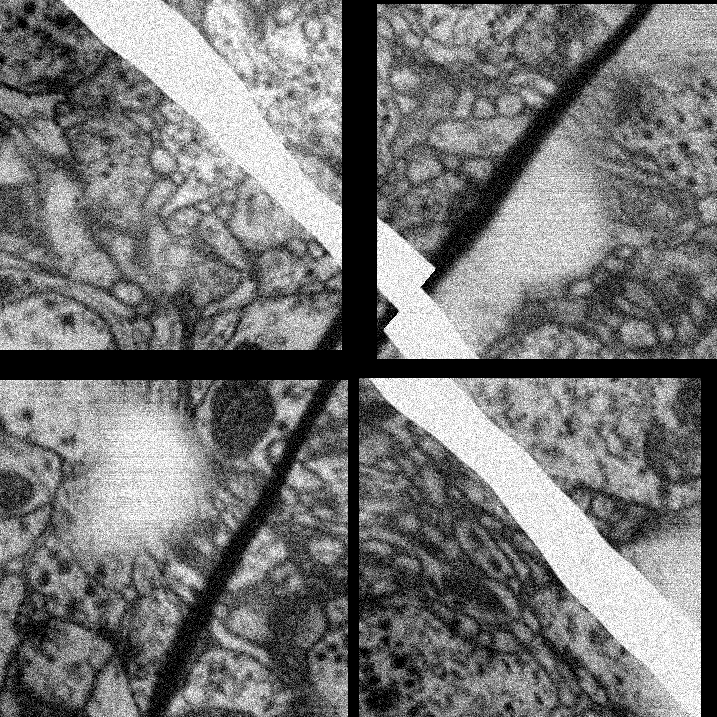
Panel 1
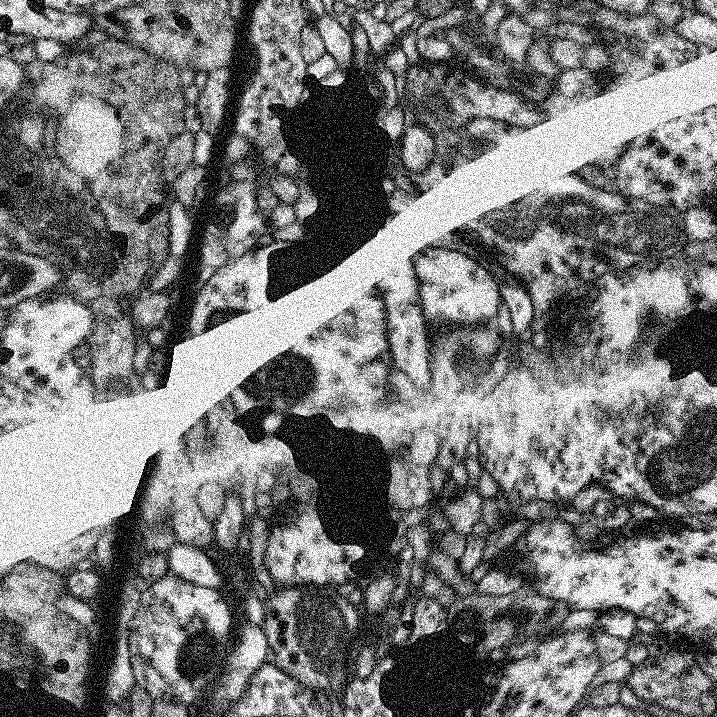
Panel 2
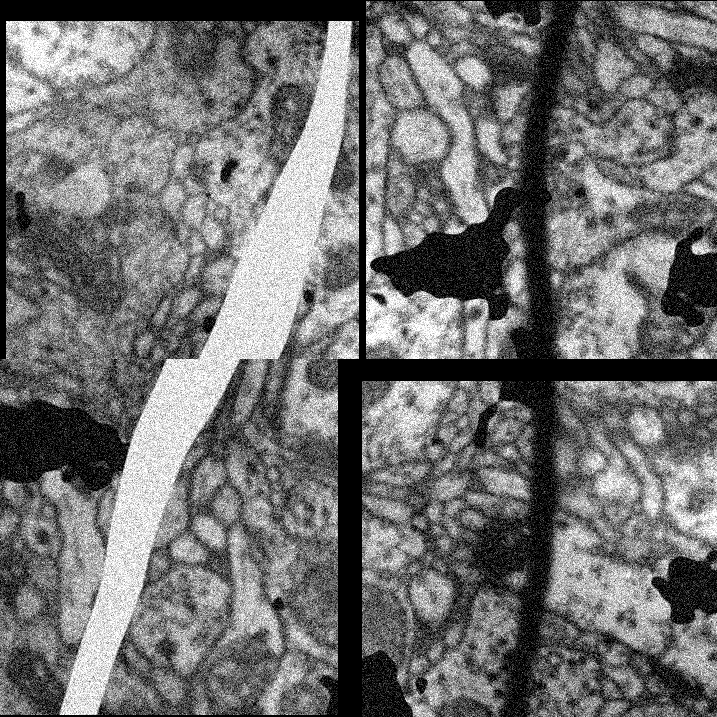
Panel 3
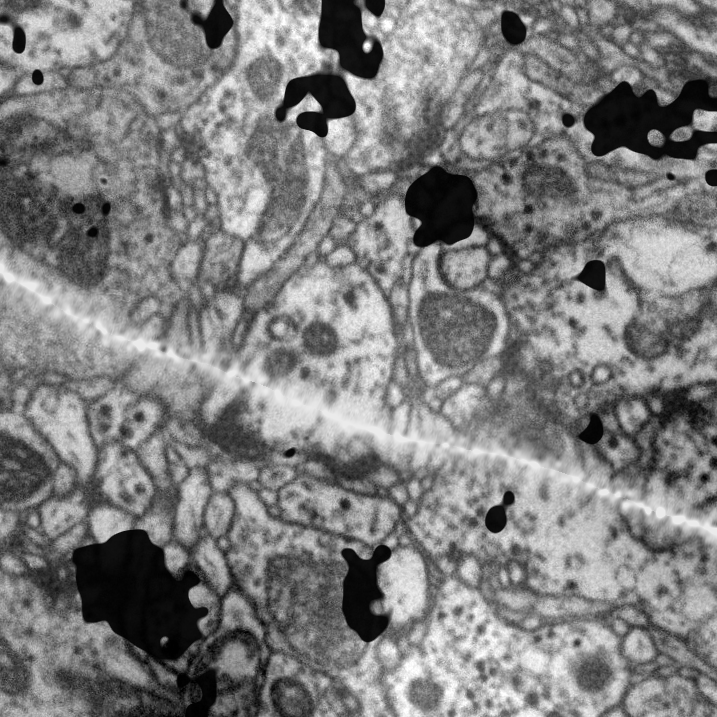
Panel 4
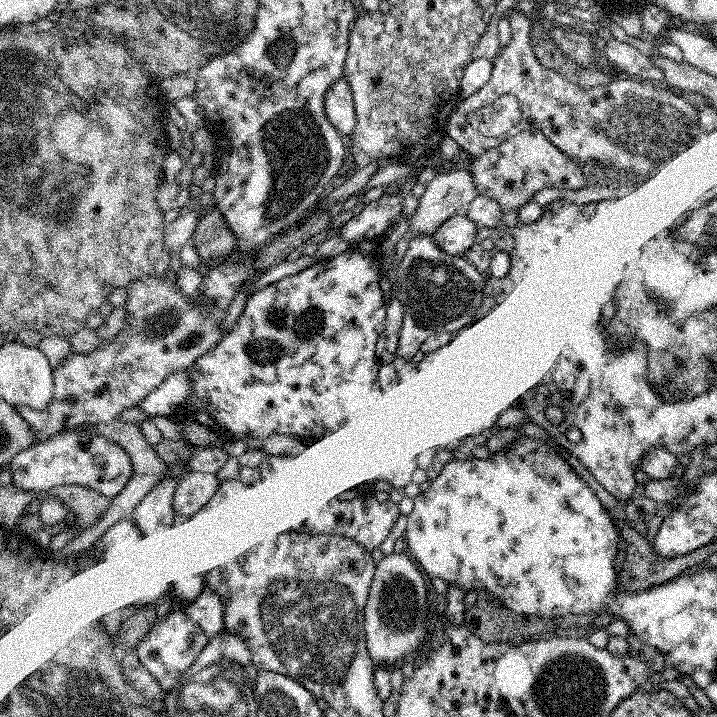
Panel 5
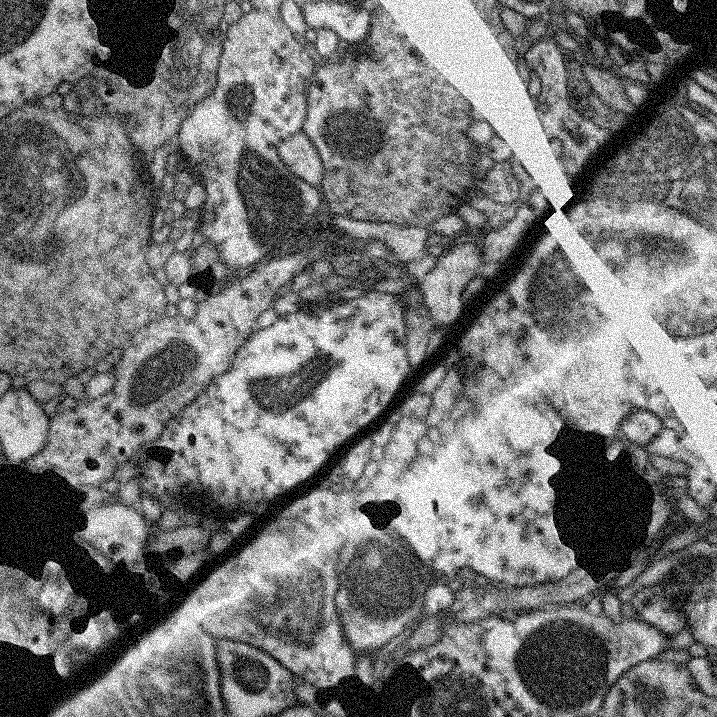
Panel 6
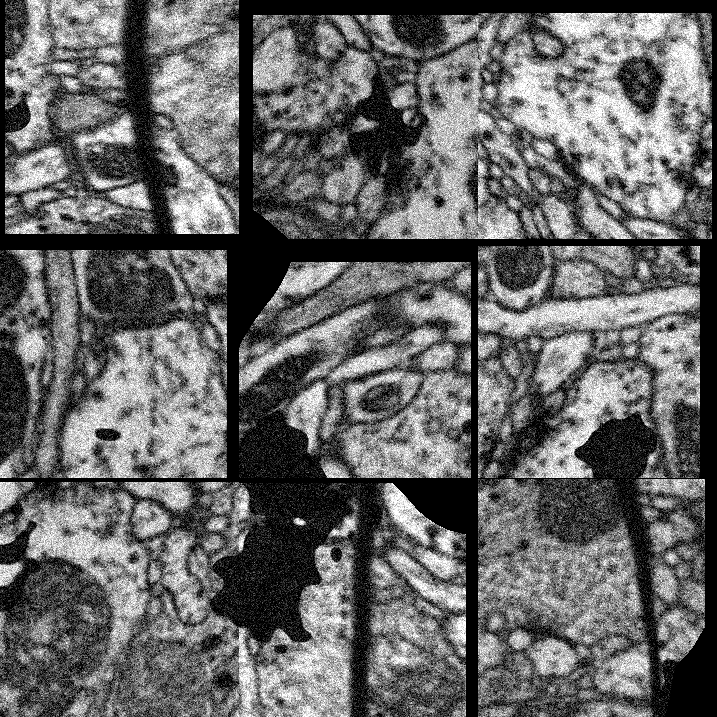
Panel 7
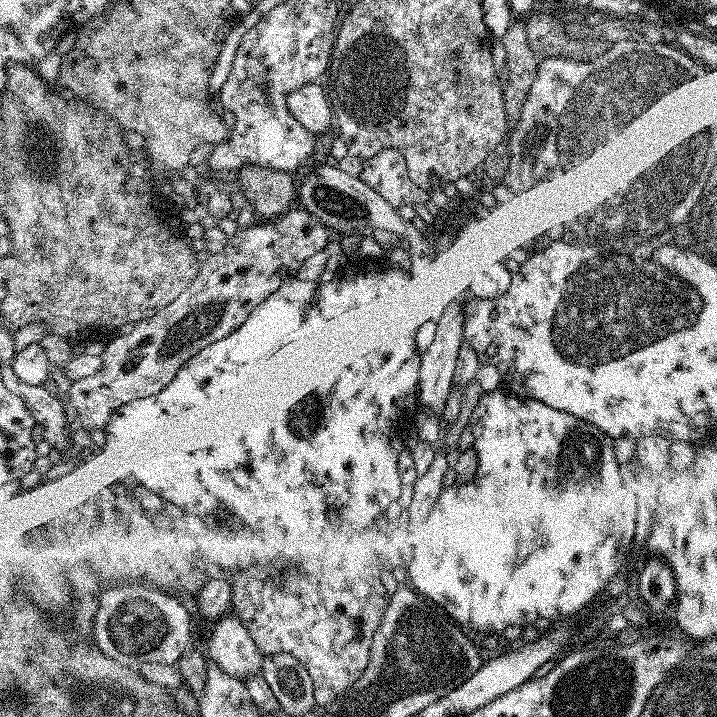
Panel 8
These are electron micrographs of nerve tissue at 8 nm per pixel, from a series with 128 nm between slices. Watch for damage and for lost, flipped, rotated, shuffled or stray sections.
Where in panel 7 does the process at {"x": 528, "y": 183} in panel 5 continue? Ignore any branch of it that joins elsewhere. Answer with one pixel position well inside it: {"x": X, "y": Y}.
{"x": 191, "y": 607}

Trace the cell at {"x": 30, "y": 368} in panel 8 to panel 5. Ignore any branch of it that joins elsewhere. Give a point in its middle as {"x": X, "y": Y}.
{"x": 22, "y": 374}

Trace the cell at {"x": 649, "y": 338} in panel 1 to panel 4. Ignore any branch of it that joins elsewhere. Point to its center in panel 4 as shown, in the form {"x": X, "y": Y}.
{"x": 633, "y": 413}

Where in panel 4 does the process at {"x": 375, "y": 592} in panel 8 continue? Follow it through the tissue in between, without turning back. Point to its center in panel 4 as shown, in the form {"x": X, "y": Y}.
{"x": 317, "y": 593}

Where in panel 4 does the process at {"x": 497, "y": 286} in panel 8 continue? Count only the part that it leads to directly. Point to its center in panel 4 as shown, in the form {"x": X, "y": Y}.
{"x": 468, "y": 268}

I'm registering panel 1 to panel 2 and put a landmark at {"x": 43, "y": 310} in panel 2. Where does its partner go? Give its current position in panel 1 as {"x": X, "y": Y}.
{"x": 37, "y": 320}

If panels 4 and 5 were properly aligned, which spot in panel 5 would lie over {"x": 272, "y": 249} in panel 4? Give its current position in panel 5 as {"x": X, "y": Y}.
{"x": 263, "y": 247}

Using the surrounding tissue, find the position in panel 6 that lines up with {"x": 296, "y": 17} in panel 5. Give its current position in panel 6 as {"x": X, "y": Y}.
{"x": 256, "y": 70}

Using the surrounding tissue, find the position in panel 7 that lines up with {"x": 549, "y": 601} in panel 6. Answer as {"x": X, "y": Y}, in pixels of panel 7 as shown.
{"x": 43, "y": 428}

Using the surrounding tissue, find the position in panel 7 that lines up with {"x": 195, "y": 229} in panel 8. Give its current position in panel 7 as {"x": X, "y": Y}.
{"x": 112, "y": 58}

